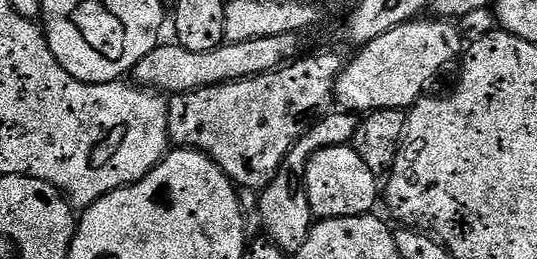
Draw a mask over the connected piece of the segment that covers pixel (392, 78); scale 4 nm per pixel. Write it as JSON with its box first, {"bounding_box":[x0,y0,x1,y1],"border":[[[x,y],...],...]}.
{"bounding_box":[334,20,462,115],"border":[[[424,20],[408,21],[394,27],[394,31],[386,31],[386,35],[378,35],[378,39],[357,52],[360,54],[353,61],[345,64],[336,80],[334,94],[345,110],[357,115],[367,115],[373,109],[407,110],[420,100],[427,90],[424,88],[439,75],[440,68],[461,56],[462,38],[459,28],[451,20]]]}

